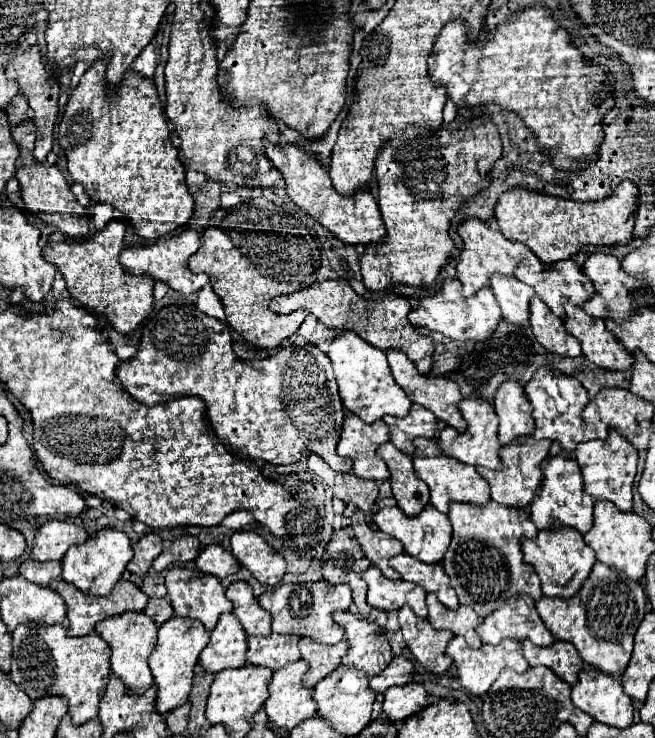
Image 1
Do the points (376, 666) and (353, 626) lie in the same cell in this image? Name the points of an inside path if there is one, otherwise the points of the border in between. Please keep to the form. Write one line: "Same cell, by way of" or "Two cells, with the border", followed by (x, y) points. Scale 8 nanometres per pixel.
Same cell, by way of (359, 663), (356, 652)

